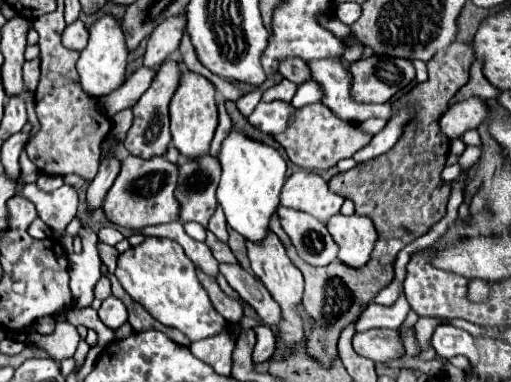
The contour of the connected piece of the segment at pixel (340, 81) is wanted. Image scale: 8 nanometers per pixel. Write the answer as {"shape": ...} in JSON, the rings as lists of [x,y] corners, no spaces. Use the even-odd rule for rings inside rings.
{"shape":[[[338,56],[336,60],[312,60],[308,66],[312,80],[322,86],[320,102],[342,120],[364,122],[374,116],[386,120],[392,116],[392,104],[360,104],[352,100],[352,76],[348,76],[348,68],[340,62]]]}

